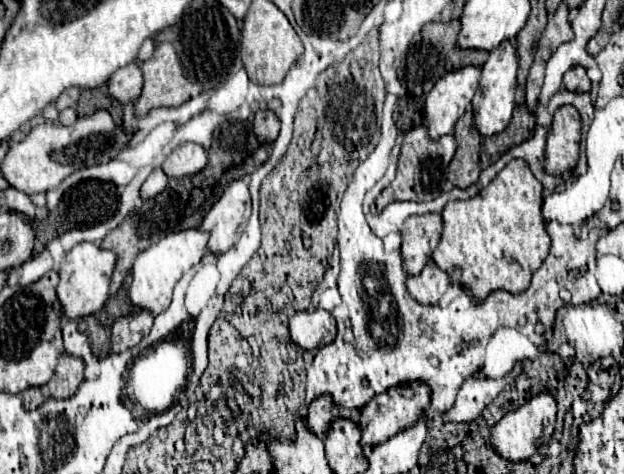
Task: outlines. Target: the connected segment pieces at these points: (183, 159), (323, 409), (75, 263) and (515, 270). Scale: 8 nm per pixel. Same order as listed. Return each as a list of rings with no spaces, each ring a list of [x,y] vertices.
[[[185,142],[167,156],[167,160],[163,162],[163,172],[169,178],[181,178],[197,174],[199,170],[205,168],[205,164],[207,164],[205,148],[195,142]]]
[[[323,394],[315,398],[307,412],[307,424],[311,432],[317,432],[317,436],[323,436],[333,420],[333,398],[331,394]]]
[[[79,242],[65,254],[65,258],[59,264],[57,296],[63,306],[63,314],[67,318],[73,318],[73,320],[83,318],[83,316],[95,314],[103,308],[103,304],[109,298],[109,280],[111,280],[115,262],[117,262],[115,252],[95,246],[93,242]]]
[[[513,158],[477,196],[469,200],[451,200],[443,208],[443,236],[439,246],[433,252],[435,264],[441,264],[445,272],[449,272],[451,280],[463,284],[471,290],[477,300],[483,300],[493,290],[521,292],[521,288],[529,286],[533,272],[543,264],[545,256],[551,248],[551,238],[545,230],[545,220],[541,214],[543,206],[543,186],[529,170],[527,162],[521,158]]]

